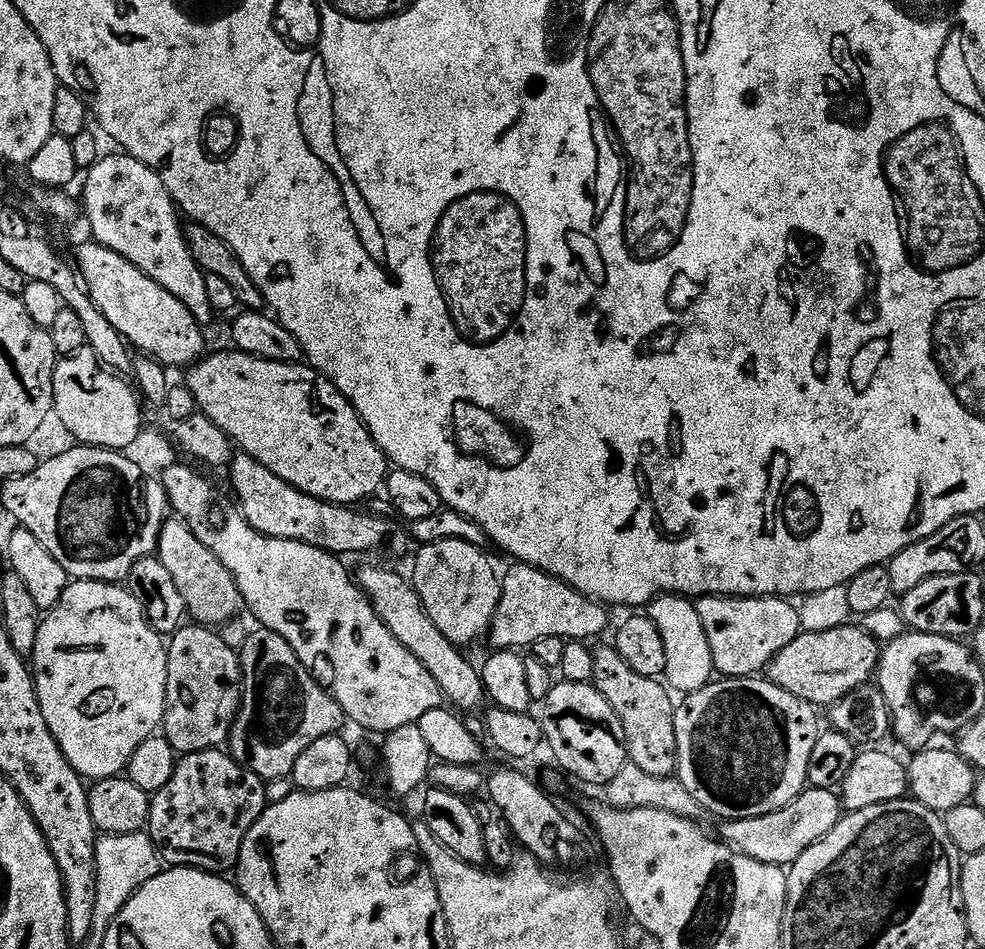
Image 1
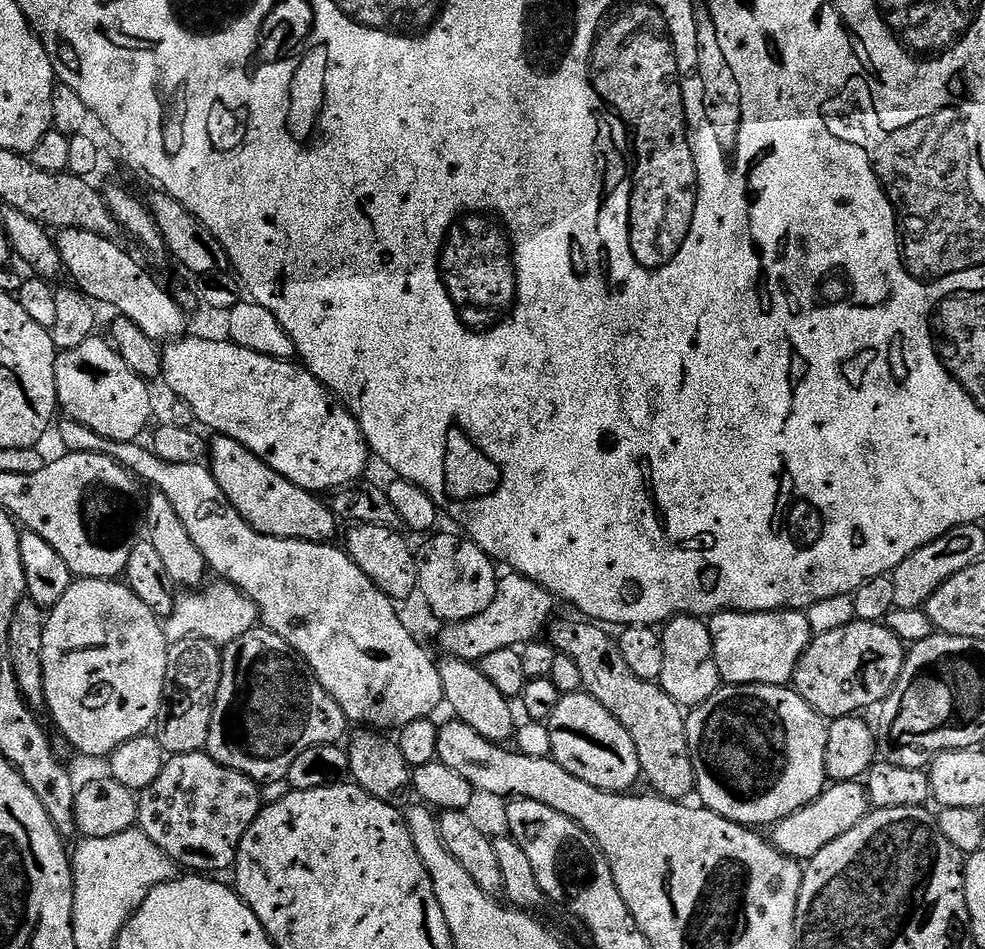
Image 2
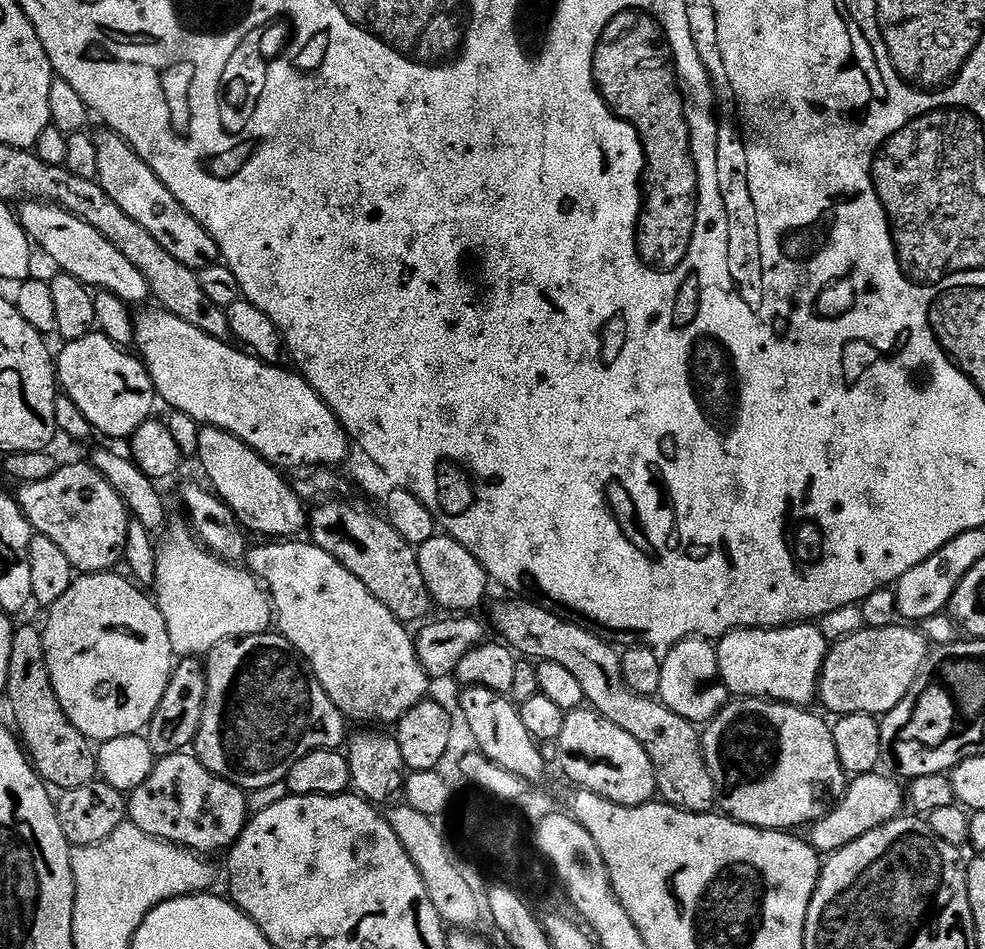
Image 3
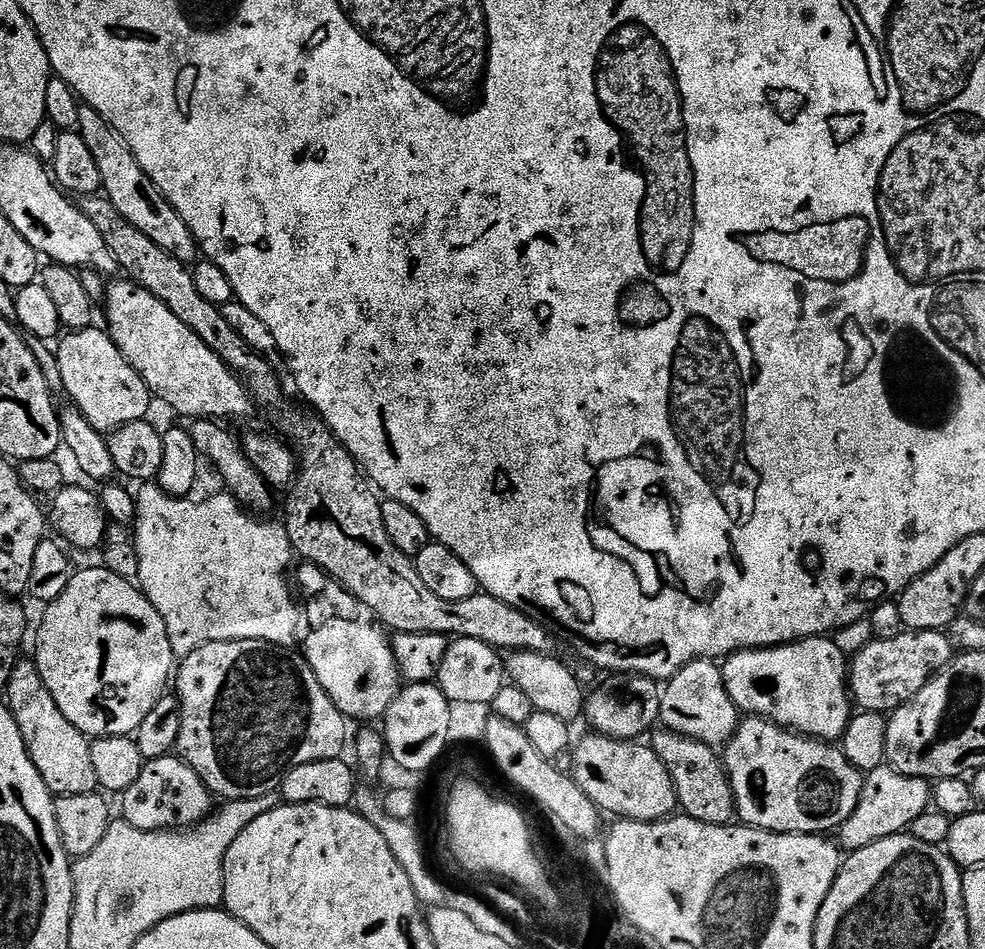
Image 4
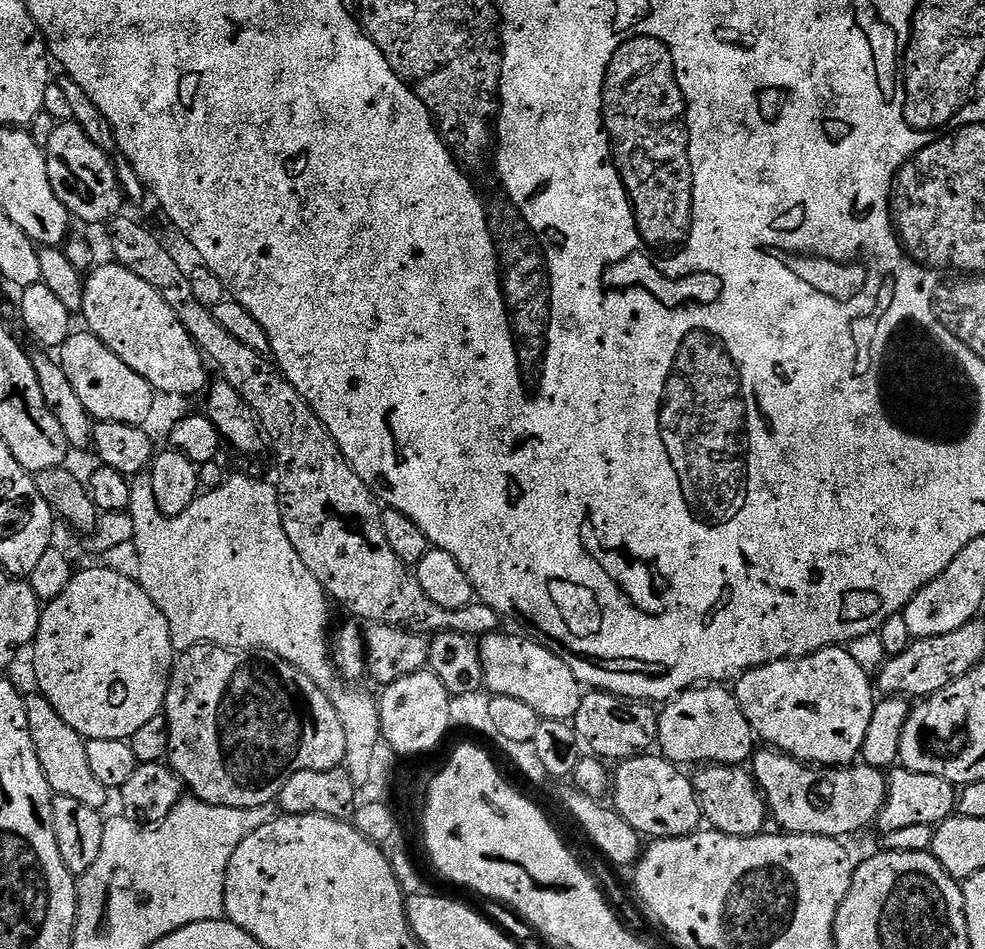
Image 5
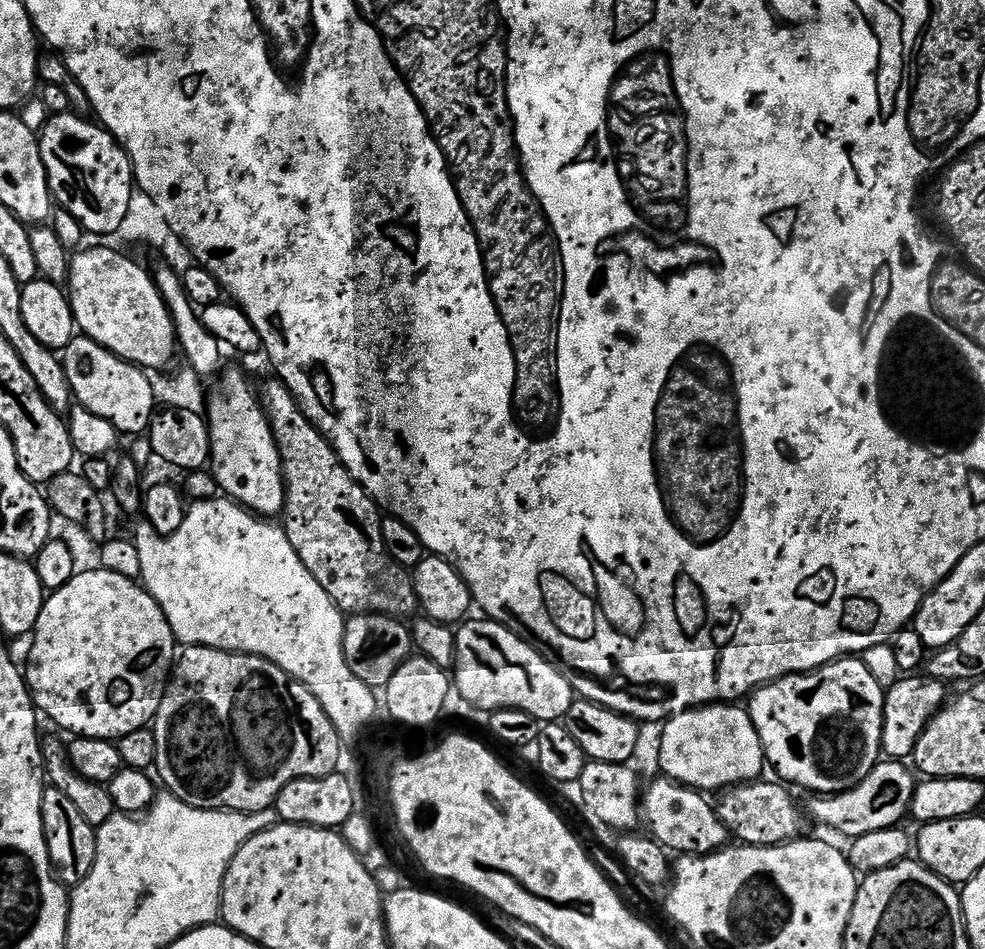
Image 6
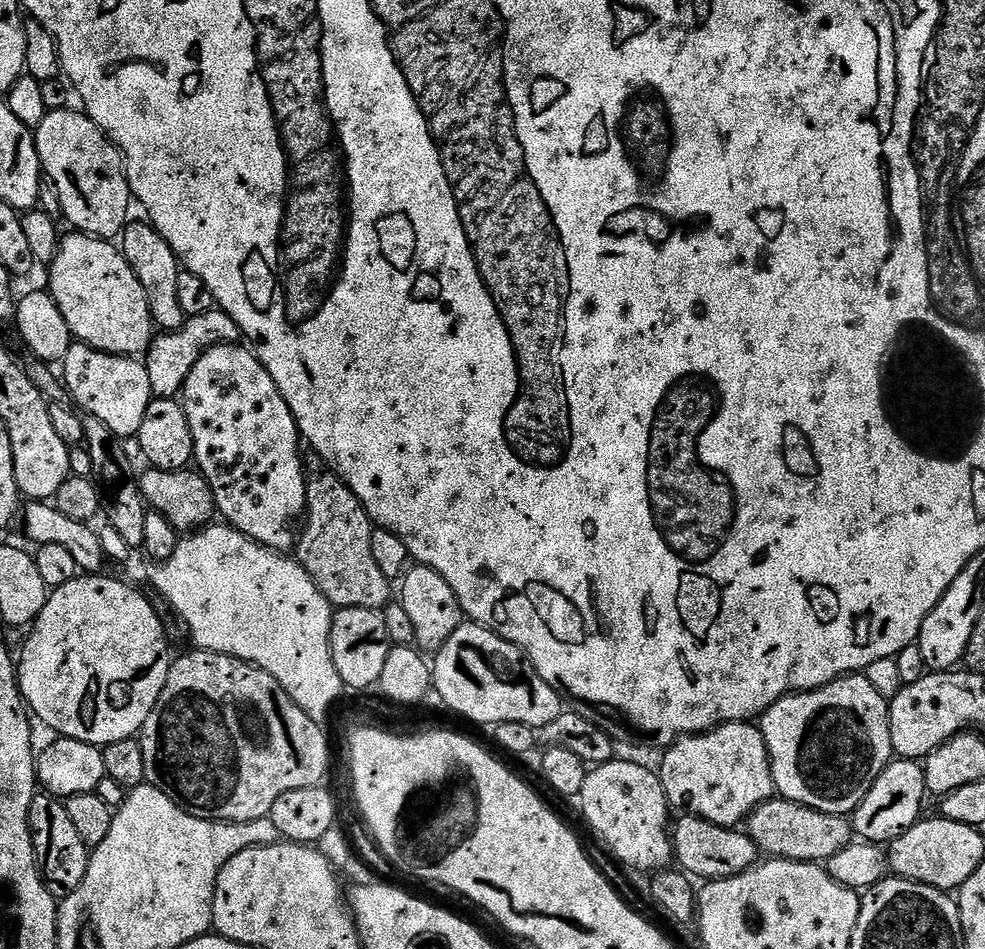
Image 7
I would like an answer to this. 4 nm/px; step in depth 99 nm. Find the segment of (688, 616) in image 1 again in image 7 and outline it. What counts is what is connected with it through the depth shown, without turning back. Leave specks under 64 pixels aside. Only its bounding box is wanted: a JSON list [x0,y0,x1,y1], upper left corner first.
[658,723,776,829]

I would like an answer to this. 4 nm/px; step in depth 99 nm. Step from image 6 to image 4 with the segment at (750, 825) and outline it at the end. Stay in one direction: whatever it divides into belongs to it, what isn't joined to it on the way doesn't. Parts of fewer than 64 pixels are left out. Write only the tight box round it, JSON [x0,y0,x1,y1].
[650,730,733,824]

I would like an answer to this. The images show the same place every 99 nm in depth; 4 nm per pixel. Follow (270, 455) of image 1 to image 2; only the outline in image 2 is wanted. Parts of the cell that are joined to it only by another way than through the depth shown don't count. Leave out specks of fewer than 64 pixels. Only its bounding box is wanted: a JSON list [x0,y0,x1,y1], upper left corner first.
[162,334,370,494]

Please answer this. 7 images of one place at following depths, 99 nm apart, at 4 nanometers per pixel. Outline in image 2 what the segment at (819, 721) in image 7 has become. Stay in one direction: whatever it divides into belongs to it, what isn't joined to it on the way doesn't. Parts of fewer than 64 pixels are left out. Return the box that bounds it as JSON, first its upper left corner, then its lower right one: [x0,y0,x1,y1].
[707,610,814,686]

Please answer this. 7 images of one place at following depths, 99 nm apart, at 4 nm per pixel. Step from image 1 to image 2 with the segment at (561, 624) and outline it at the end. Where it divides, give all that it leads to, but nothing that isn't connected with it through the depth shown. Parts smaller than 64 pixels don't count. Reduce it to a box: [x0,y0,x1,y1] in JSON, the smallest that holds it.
[440,573,555,664]

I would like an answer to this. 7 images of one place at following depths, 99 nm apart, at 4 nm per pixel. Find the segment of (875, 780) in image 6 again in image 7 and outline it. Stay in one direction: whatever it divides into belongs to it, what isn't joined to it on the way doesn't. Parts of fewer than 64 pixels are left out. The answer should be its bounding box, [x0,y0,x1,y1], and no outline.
[851,759,926,845]

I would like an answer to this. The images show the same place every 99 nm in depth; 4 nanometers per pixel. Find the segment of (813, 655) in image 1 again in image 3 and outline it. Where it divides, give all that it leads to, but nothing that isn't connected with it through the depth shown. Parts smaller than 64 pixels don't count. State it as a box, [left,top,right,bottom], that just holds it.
[818,622,930,718]

